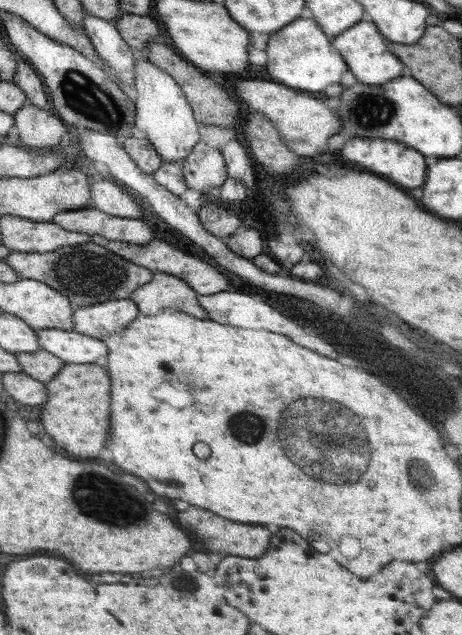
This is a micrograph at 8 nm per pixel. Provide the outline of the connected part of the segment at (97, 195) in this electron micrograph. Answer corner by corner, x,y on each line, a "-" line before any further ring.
92,178
91,198
93,200
91,200
89,207
102,210
107,215
141,219
142,213
139,210
139,205
119,184
116,185
105,179

